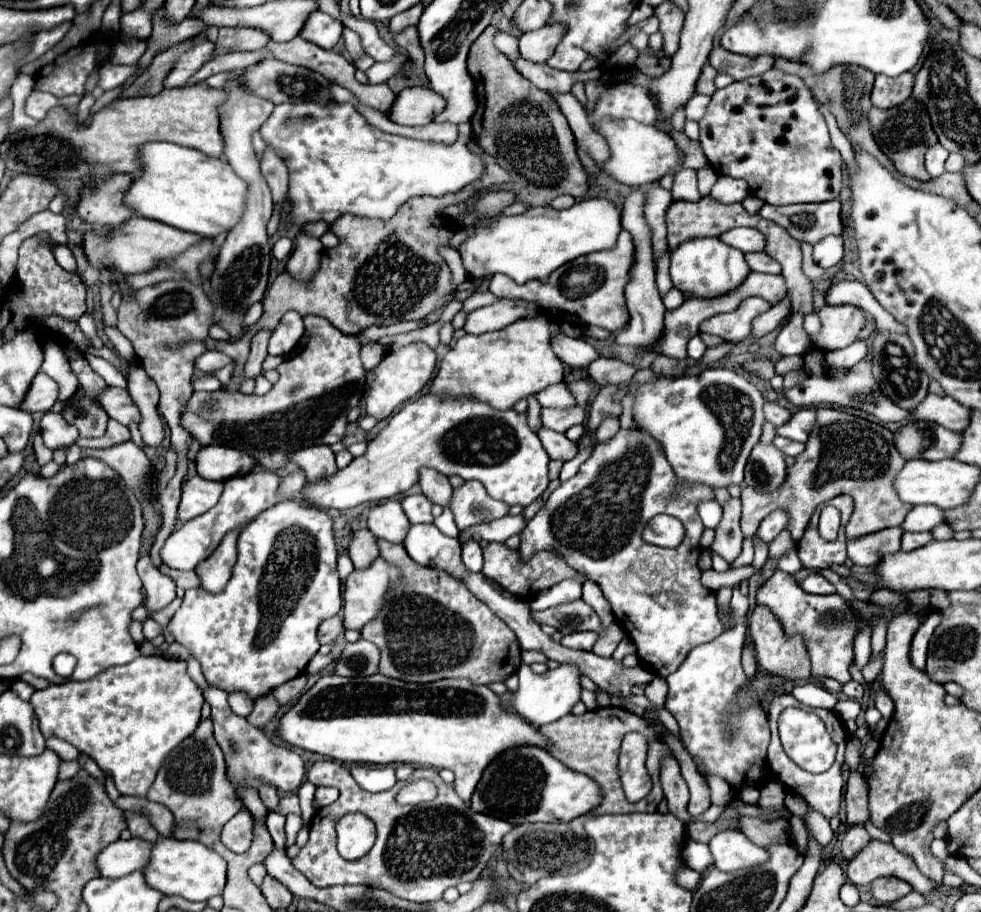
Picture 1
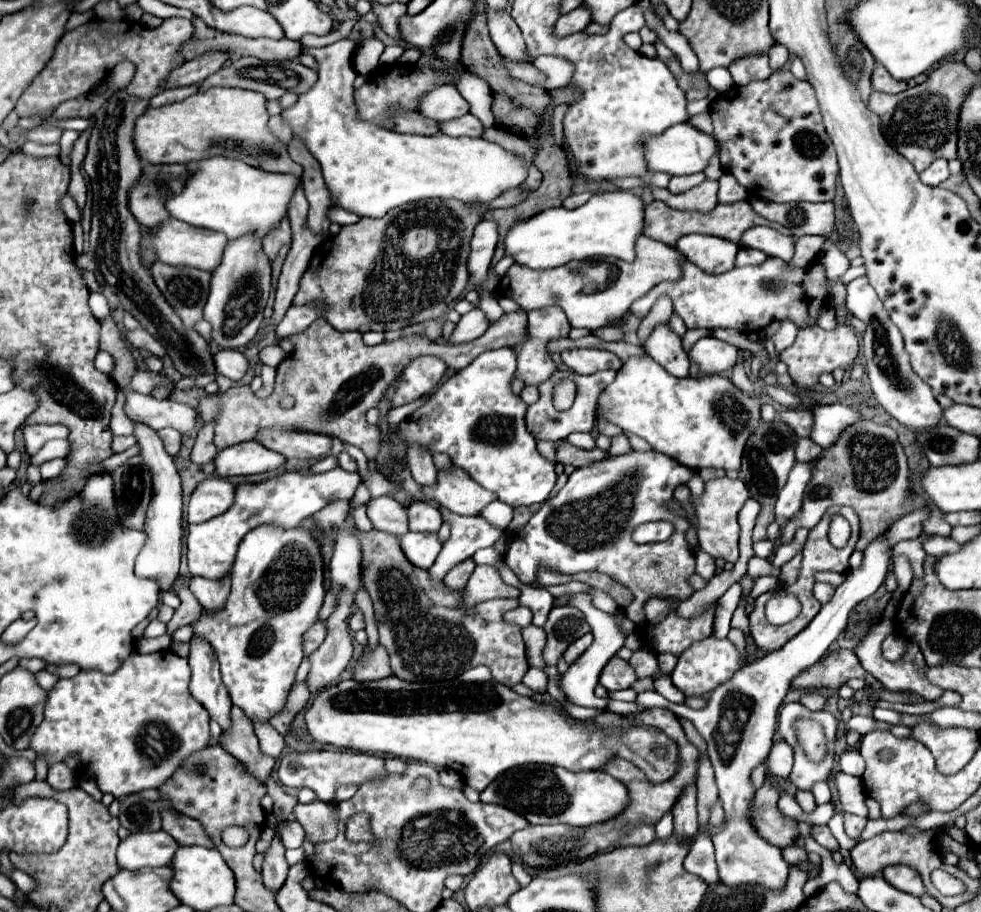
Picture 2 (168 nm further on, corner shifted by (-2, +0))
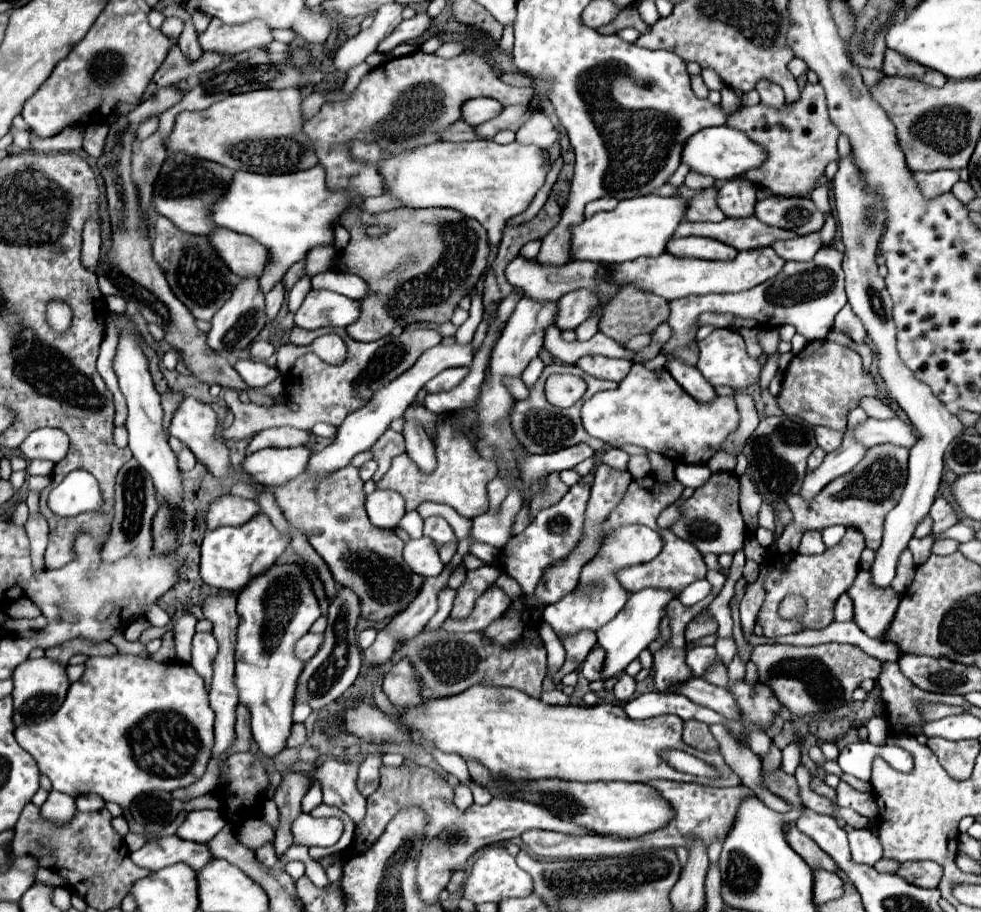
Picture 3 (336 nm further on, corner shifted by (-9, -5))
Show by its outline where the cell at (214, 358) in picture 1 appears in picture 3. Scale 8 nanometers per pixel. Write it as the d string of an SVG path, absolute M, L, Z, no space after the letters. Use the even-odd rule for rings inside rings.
M238 359L234 369L250 387L266 387L280 375L278 369L272 369L266 363L254 361L254 359Z

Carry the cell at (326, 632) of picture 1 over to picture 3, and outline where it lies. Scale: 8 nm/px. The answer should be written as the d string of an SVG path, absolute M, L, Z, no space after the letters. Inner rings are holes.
M306 633L298 643L296 643L296 655L302 659L302 661L310 661L318 649L322 647L322 633Z

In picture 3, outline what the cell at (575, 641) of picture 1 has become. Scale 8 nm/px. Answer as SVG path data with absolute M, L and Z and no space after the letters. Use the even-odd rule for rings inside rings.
M594 647L590 653L588 653L588 657L586 657L586 661L582 663L582 667L580 667L580 671L582 671L582 675L586 677L586 679L590 679L590 681L596 681L596 679L600 679L600 669L602 669L602 663L604 663L604 649L602 647Z

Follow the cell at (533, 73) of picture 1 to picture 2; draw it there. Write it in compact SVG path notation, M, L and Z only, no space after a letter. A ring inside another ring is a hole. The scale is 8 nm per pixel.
M485 6L485 14L487 14L487 26L491 32L491 40L497 46L499 54L515 62L531 62L527 60L523 36L519 36L519 26L509 16L509 12Z

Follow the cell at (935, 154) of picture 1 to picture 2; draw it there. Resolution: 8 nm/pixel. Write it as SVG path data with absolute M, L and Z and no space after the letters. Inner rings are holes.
M939 158L935 160L925 172L919 174L923 184L929 184L929 186L939 186L941 182L945 182L949 178L949 168L947 168L947 160Z

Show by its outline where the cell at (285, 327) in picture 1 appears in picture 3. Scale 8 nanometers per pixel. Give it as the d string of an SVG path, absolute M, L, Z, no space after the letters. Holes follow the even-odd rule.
M310 291L294 315L294 325L302 329L346 327L360 315L358 301L334 291Z

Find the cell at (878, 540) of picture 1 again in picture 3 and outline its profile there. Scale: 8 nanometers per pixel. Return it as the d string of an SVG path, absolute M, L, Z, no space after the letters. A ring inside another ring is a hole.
M938 497L934 501L934 505L930 509L930 517L932 517L932 533L934 535L944 533L948 527L958 523L958 517L956 517L952 505L944 497Z

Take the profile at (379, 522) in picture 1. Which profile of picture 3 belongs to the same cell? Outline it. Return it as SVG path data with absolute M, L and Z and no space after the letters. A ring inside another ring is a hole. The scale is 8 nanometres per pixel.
M374 491L366 499L370 523L382 529L394 529L404 517L404 499L396 491Z

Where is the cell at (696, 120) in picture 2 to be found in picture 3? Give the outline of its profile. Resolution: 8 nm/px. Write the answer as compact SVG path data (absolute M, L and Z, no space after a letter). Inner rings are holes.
M724 86L724 88L720 91L721 93L721 108L727 112L728 114L736 111L741 103L739 97L734 93L734 90L728 86Z

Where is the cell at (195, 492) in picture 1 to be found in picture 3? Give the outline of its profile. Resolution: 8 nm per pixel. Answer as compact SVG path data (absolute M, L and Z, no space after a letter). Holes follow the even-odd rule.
M236 495L216 497L206 511L206 529L216 529L222 525L242 525L260 511L260 505L250 499L240 499Z

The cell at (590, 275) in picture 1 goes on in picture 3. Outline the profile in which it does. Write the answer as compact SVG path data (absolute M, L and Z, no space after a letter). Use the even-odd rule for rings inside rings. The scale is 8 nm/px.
M770 247L764 249L752 249L752 251L740 251L736 259L732 261L704 261L704 259L688 259L688 257L676 257L672 253L662 253L658 257L642 257L630 263L622 265L608 265L606 271L600 271L600 265L590 263L590 261L570 261L566 265L546 265L538 261L528 261L524 257L512 259L506 267L506 279L524 291L524 297L530 297L538 303L546 301L558 301L562 295L574 291L574 289L590 289L598 297L598 305L590 313L590 317L578 325L576 335L578 341L590 339L598 331L598 321L600 315L610 303L616 293L626 287L634 285L636 289L654 293L658 297L666 297L666 301L688 297L688 295L706 295L706 293L736 293L750 289L754 285L764 283L766 279L778 275L784 267L784 259L780 259Z

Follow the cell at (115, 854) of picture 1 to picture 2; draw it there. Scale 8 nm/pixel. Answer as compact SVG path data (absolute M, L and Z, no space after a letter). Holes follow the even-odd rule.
M165 830L157 832L135 832L121 840L117 848L119 868L141 870L155 866L169 866L179 844Z

